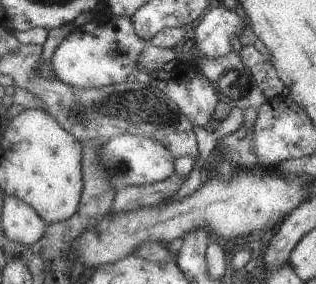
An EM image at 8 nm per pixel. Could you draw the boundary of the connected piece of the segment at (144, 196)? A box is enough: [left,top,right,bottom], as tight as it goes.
[110,172,185,212]

